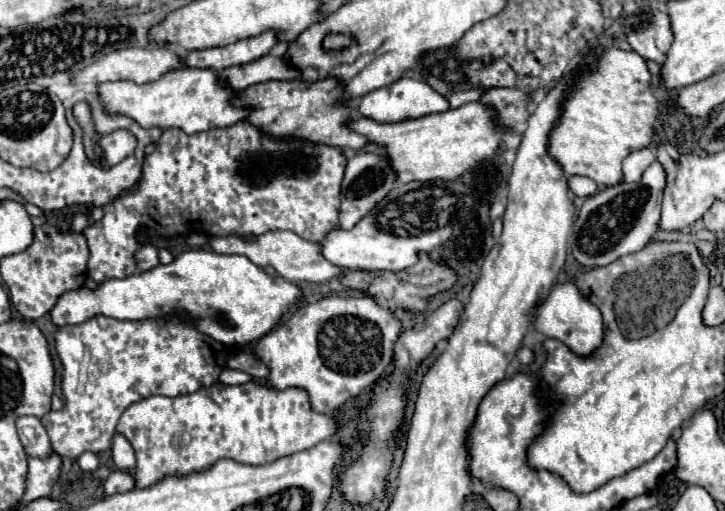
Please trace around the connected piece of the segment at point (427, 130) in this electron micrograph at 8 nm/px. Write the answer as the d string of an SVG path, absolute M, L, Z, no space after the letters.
M481 101L399 123L377 123L373 119L359 117L355 119L355 131L367 135L371 143L385 145L385 153L391 157L391 165L395 167L401 183L457 179L465 171L475 169L479 163L495 159L499 141L505 135L497 123L497 111Z

